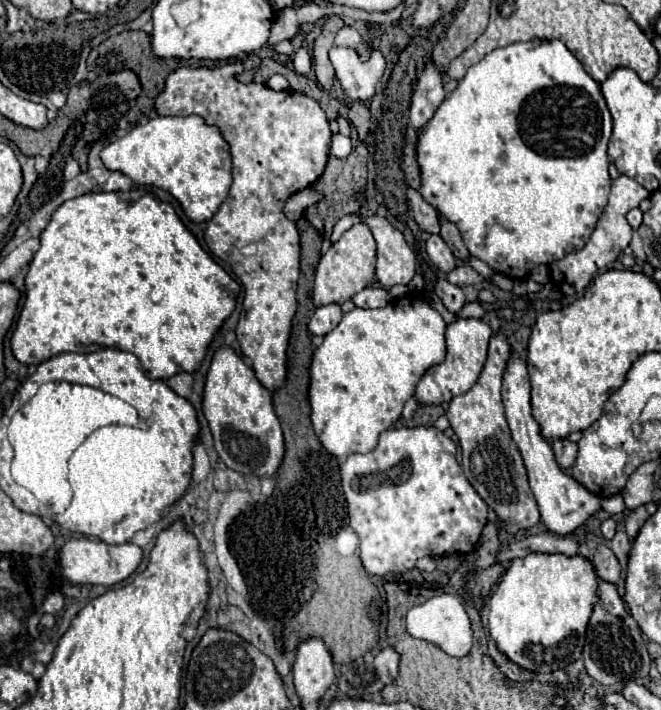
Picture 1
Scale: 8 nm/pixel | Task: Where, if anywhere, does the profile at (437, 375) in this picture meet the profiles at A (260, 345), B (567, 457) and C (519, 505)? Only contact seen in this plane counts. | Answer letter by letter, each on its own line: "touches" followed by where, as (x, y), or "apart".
A: apart
B: apart
C: touches (479, 373)

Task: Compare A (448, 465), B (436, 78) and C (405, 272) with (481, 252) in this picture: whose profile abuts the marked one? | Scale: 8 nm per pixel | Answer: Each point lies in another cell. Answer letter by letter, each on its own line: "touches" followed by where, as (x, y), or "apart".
A: apart
B: touches (433, 113)
C: apart

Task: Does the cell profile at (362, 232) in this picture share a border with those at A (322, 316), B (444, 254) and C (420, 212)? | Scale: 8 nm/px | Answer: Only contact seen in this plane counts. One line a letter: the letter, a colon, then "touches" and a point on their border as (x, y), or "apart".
A: touches (328, 304)
B: apart
C: apart

